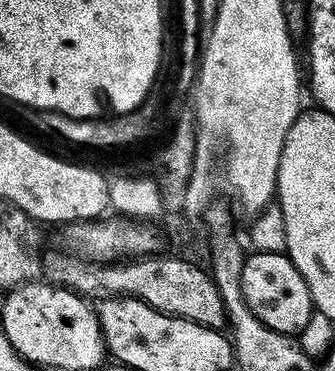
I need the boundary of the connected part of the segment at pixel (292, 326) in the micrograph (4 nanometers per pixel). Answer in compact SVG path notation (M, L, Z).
M253 252L245 260L242 271L242 295L254 311L254 315L266 327L270 327L279 333L298 335L310 323L314 312L310 287L306 287L306 279L294 267L287 252L283 253L257 253Z

